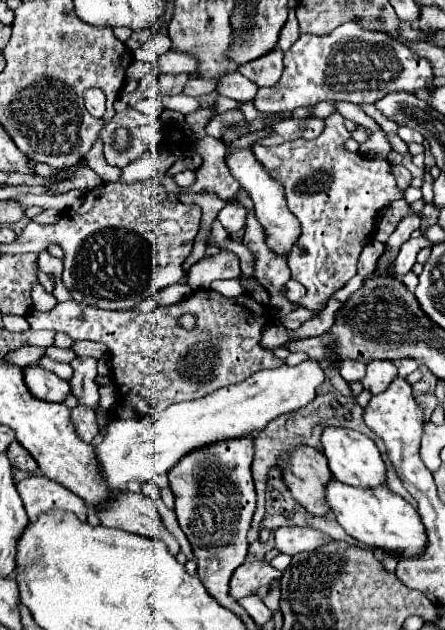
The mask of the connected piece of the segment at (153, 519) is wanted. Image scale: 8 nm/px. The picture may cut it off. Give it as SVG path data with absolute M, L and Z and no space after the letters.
M121 490L111 504L107 504L105 510L95 512L103 526L119 528L131 534L147 536L153 540L161 540L167 544L169 552L173 556L179 554L179 542L175 536L163 526L159 512L153 504L153 500L145 498L143 494L133 494L127 490Z

